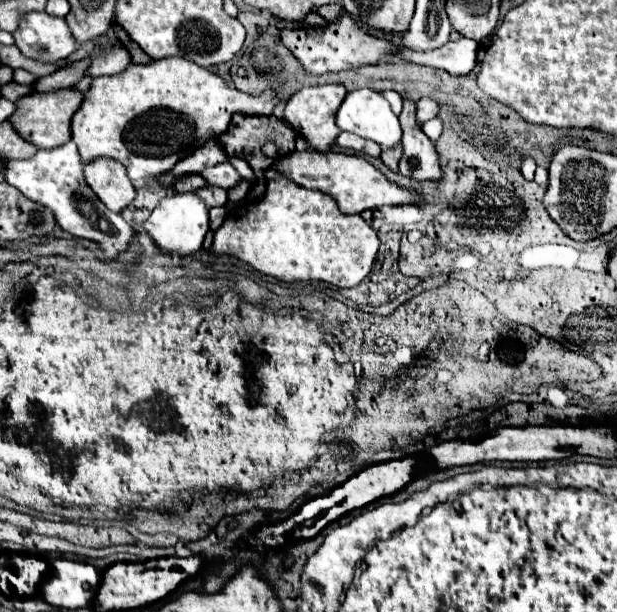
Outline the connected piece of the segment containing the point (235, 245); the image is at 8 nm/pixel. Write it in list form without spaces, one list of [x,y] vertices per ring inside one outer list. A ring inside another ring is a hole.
[[[287,177],[267,181],[265,195],[259,201],[245,201],[229,211],[223,225],[215,231],[213,251],[217,255],[235,255],[249,263],[263,275],[271,275],[279,281],[325,281],[337,287],[355,287],[371,271],[375,253],[379,249],[379,237],[373,227],[361,215],[345,215],[337,209],[337,201],[321,191],[305,189]]]

